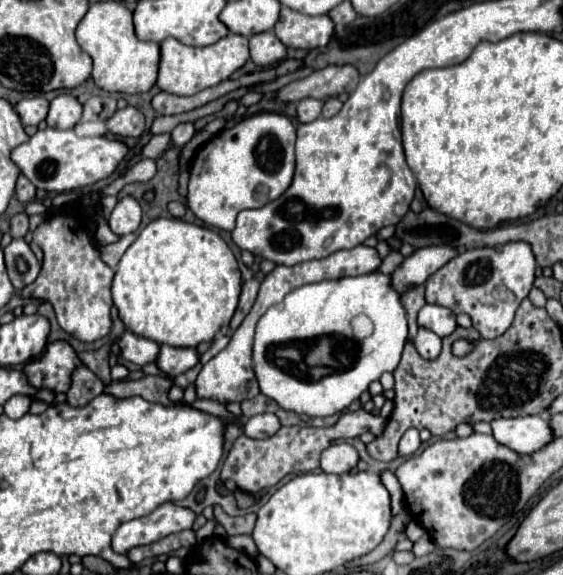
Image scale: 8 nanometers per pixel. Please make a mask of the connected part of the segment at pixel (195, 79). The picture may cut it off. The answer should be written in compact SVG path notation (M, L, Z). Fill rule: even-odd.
M229 33L227 37L219 39L213 45L207 47L189 47L179 43L177 39L169 37L161 41L161 61L159 61L159 77L157 77L157 87L161 91L173 93L173 95L195 95L195 91L213 87L225 79L233 71L245 65L249 59L249 47L247 47L247 37Z

